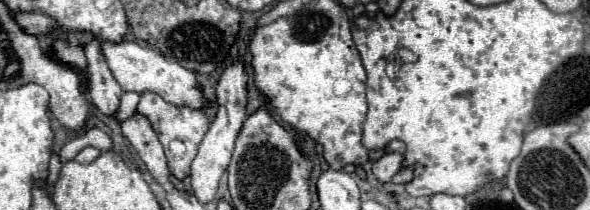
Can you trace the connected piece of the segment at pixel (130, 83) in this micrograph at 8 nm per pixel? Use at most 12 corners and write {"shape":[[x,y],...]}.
{"shape":[[102,42],[120,84],[204,108],[196,74],[136,42]]}

